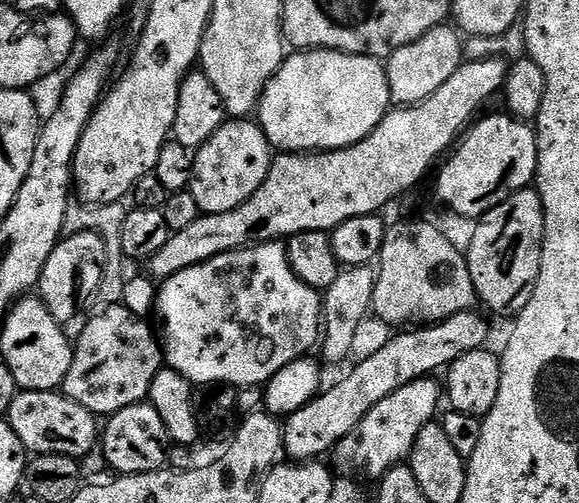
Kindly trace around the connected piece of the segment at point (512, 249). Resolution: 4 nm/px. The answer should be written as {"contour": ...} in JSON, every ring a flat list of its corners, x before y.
{"contour":[[533,187,521,188,500,206,480,217,478,229,470,236,470,249,464,255,476,294,498,316,517,317,528,306,536,290,542,265,544,242,544,206,540,194]]}

